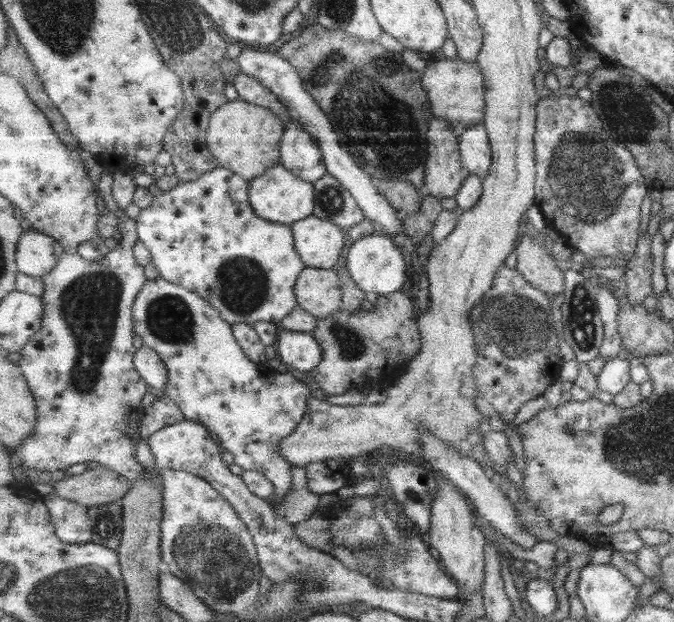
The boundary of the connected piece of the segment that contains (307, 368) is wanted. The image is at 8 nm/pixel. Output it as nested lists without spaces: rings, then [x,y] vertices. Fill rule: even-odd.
[[[283,330],[277,346],[281,362],[290,370],[310,374],[323,360],[322,345],[312,333]]]

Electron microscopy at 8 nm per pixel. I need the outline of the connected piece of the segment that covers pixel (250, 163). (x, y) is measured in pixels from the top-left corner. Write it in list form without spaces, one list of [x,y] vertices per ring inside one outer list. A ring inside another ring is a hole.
[[[238,98],[215,110],[208,130],[208,149],[220,167],[233,170],[251,182],[280,164],[285,131],[282,120],[271,110]]]

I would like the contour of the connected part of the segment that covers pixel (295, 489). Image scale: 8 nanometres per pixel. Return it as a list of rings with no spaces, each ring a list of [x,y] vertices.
[[[295,464],[293,474],[293,486],[282,506],[279,506],[279,511],[280,516],[296,525],[307,518],[311,518],[316,513],[319,494],[315,494],[308,488],[306,466]]]

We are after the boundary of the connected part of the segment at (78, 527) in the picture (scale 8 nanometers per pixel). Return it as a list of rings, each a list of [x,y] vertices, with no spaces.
[[[55,492],[43,497],[50,510],[50,519],[55,525],[59,538],[65,542],[79,545],[92,541],[93,523],[88,513],[88,507],[61,498]]]

